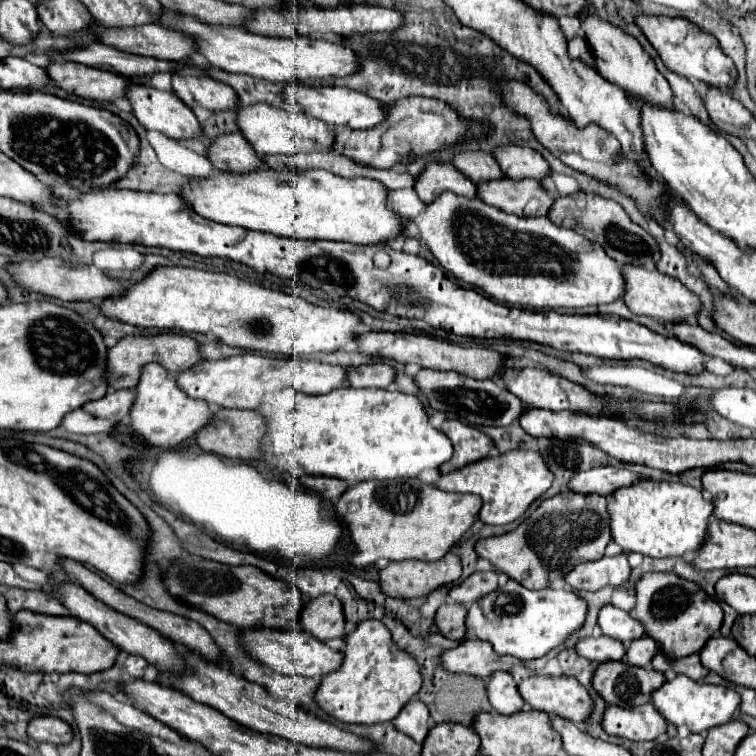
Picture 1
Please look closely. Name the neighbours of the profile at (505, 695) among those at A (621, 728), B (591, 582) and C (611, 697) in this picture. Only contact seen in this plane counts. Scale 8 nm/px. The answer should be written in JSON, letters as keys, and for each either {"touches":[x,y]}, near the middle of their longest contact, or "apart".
{"A":"apart","B":"apart","C":"apart"}

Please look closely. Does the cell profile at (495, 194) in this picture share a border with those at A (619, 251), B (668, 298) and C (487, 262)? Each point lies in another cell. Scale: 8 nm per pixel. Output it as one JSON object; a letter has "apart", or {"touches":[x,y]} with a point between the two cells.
{"A":{"touches":[551,207]},"B":"apart","C":{"touches":[509,212]}}

